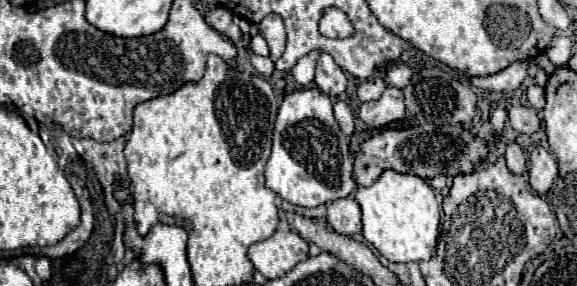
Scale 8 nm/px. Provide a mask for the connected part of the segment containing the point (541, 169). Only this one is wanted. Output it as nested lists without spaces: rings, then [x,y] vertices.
[[[537,146],[529,156],[529,184],[537,194],[547,194],[557,178],[557,162],[549,150]]]

